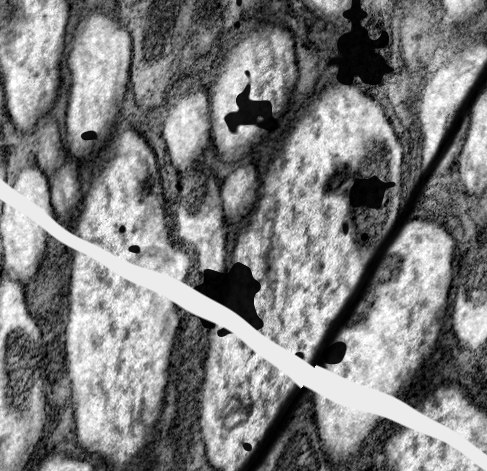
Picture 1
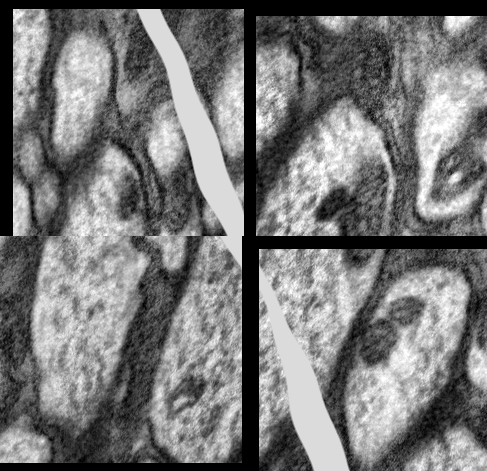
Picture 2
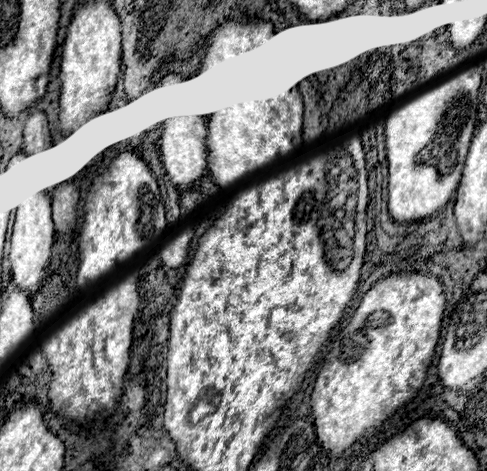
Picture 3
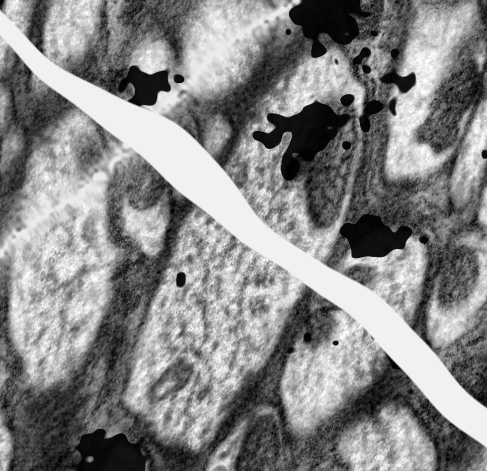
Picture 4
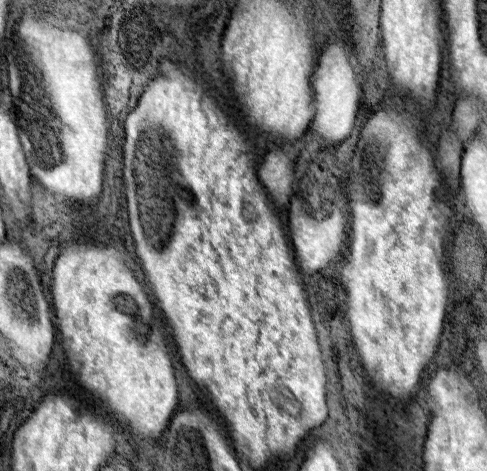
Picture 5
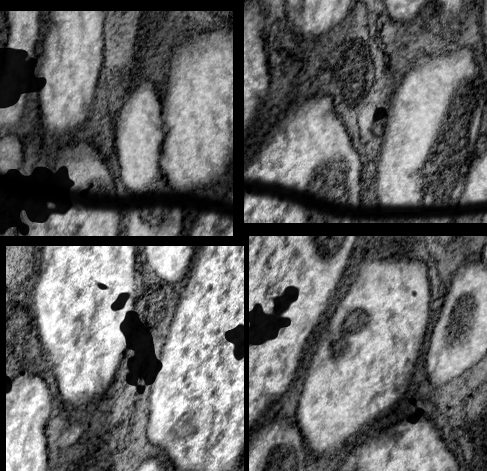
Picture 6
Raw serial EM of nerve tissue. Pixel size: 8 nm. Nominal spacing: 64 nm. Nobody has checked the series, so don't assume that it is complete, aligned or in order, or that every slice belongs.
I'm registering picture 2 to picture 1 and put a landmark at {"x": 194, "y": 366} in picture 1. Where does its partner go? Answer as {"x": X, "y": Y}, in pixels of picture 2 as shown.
{"x": 153, "y": 346}

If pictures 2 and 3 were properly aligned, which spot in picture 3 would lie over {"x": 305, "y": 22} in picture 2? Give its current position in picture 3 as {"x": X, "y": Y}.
{"x": 286, "y": 10}

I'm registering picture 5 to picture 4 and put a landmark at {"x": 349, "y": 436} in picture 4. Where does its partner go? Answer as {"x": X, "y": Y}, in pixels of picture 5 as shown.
{"x": 99, "y": 438}

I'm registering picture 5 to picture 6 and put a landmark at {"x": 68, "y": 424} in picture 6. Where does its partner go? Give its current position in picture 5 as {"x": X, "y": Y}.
{"x": 406, "y": 412}

